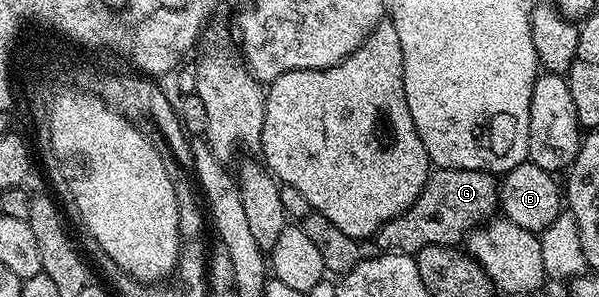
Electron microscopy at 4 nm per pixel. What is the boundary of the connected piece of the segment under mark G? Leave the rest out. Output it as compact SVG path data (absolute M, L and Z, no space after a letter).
M434 168L419 199L415 199L415 203L411 203L411 207L407 207L407 211L398 217L383 223L383 227L375 234L375 242L377 241L378 250L386 253L410 255L416 255L425 245L453 247L464 242L474 229L490 220L498 209L499 181L493 173Z

